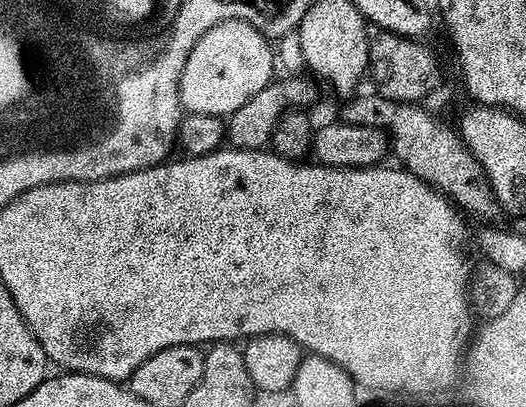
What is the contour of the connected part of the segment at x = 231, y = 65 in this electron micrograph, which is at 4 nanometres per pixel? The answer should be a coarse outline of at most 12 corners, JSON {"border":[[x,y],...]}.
{"border":[[248,22],[212,26],[188,54],[187,113],[229,118],[271,84],[276,52]]}

